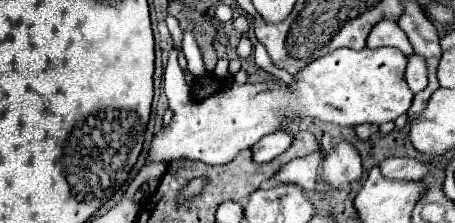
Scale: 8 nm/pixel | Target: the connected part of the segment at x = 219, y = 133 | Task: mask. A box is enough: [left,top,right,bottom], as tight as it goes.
[145,48,413,164]

